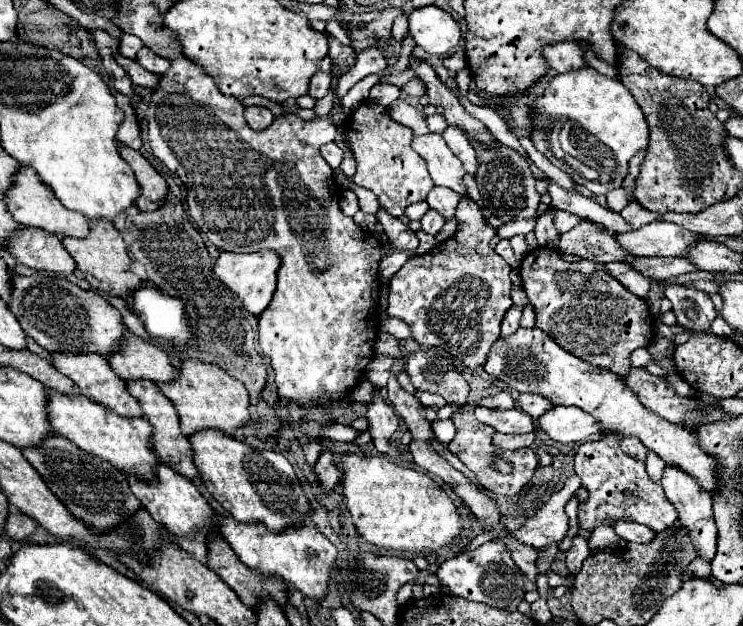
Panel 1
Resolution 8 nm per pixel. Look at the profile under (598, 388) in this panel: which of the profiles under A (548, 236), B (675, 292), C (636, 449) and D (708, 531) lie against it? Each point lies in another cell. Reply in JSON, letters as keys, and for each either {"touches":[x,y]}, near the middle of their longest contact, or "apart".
{"A":"apart","B":"apart","C":{"touches":[638,439]},"D":{"touches":[690,475]}}

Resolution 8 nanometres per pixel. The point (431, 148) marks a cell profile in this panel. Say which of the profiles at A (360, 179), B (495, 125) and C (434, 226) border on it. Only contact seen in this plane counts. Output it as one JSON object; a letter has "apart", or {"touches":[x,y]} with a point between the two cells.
{"A":{"touches":[421,157]},"B":"apart","C":"apart"}

